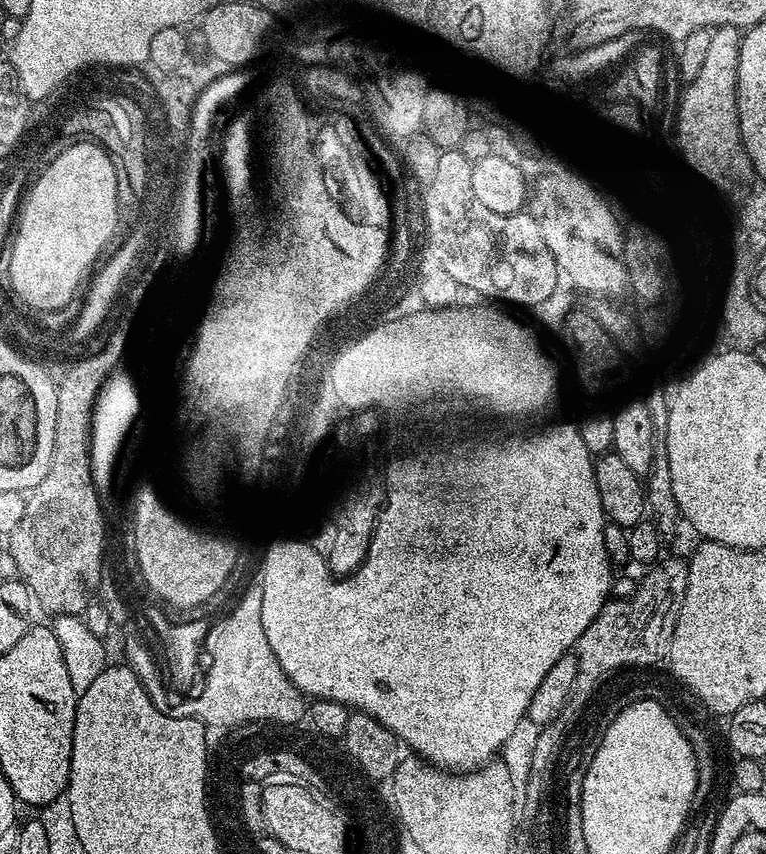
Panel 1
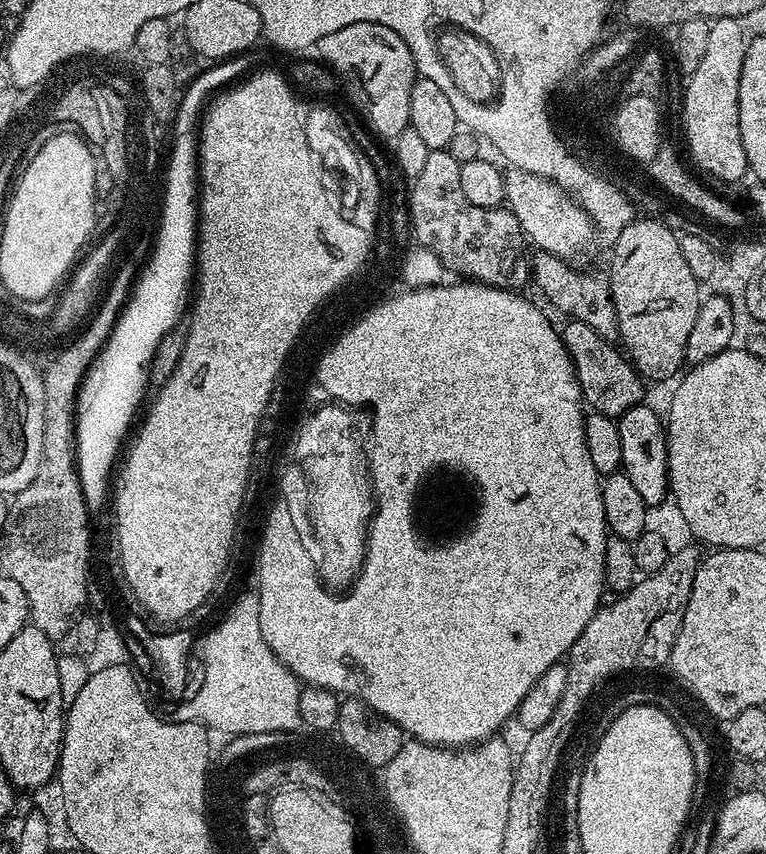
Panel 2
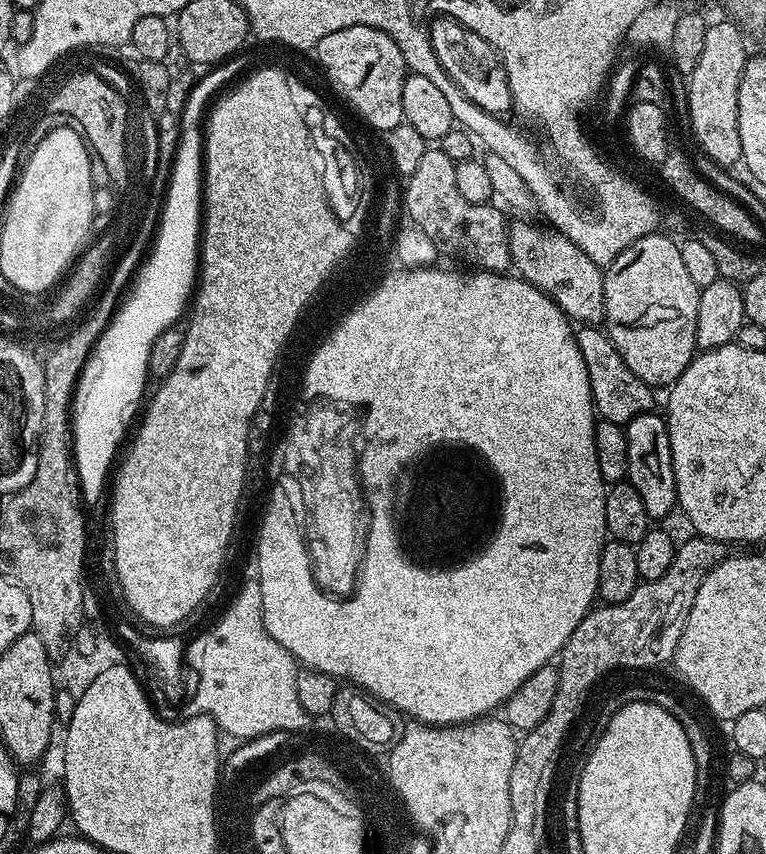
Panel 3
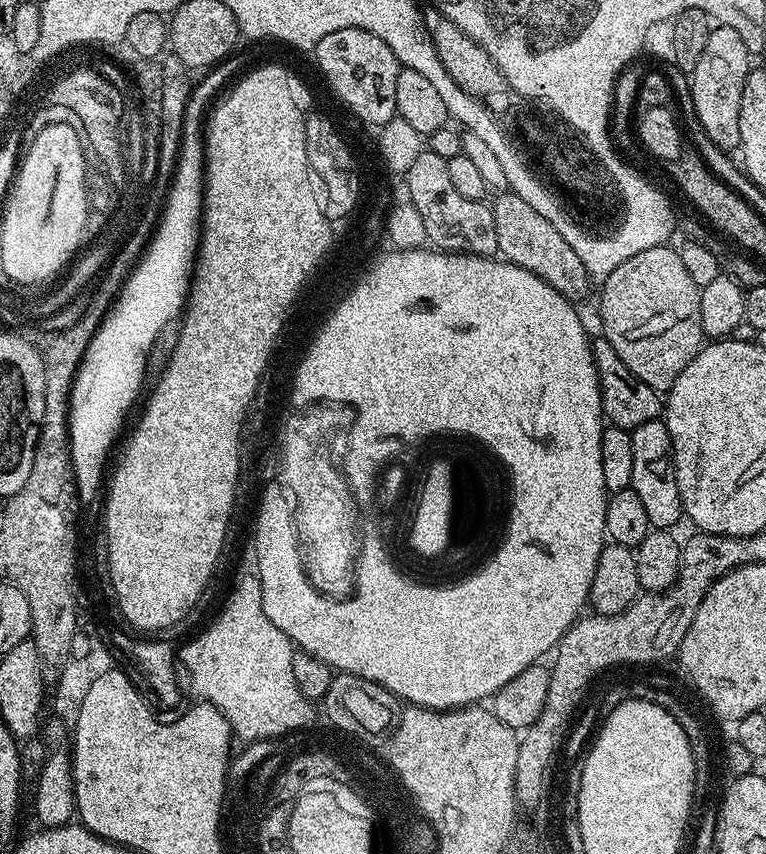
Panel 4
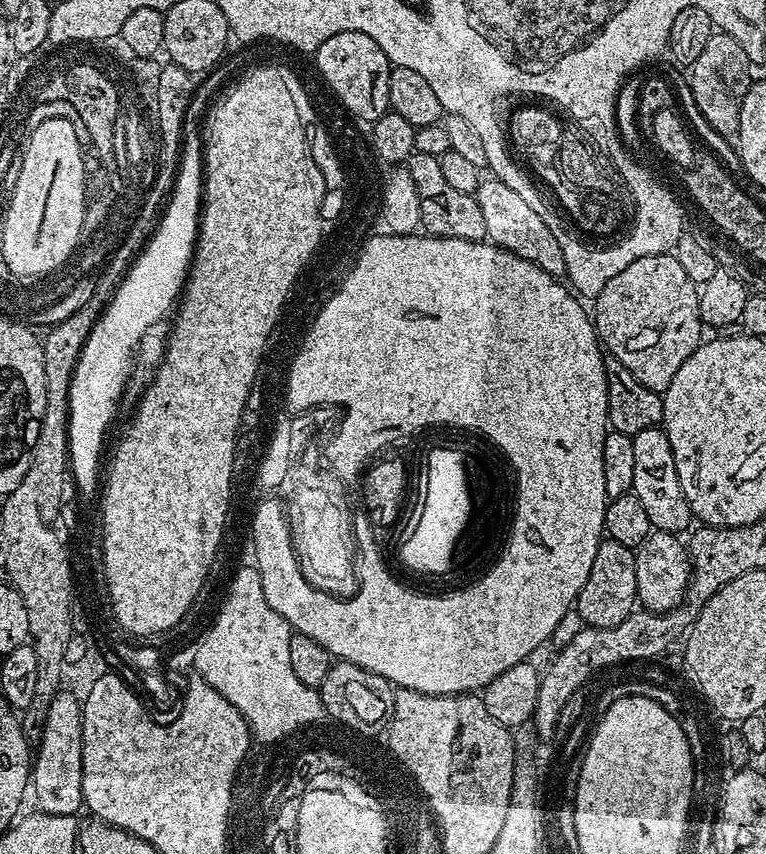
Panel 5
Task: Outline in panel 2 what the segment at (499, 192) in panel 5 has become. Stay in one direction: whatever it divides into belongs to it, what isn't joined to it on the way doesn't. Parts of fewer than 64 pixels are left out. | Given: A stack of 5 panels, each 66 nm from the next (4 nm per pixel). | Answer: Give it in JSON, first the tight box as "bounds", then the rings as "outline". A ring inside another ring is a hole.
{"bounds":[530,251,620,344],"outline":[[[537,251],[536,257],[530,260],[530,276],[540,287],[540,292],[560,312],[565,312],[565,317],[586,322],[590,330],[602,334],[606,342],[616,344],[620,339],[618,330],[618,314],[614,310],[614,298],[612,297],[612,285],[609,277],[595,276],[592,272],[579,272],[569,261],[549,252]]]}

